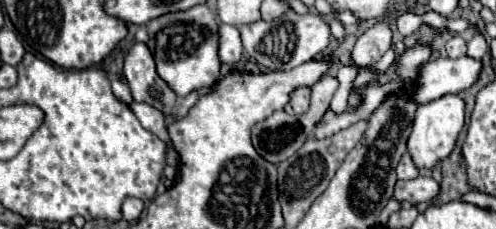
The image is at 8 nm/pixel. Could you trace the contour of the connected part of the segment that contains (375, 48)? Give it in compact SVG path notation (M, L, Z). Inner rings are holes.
M385 16L377 20L373 26L369 26L355 42L355 48L351 52L351 60L357 66L371 66L377 62L385 50L391 48L391 20Z

